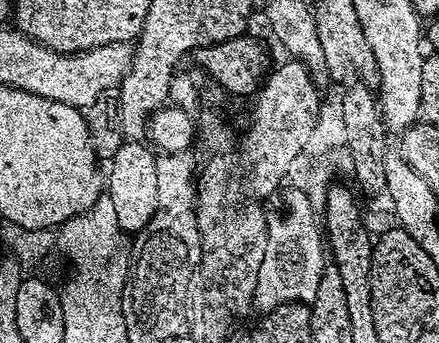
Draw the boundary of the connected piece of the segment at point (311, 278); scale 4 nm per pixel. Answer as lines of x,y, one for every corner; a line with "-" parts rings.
281,187
266,198
266,255
258,267
258,283
254,298
261,314
283,305
310,303
318,291
318,279
326,264
326,245
318,226
317,212
304,189

